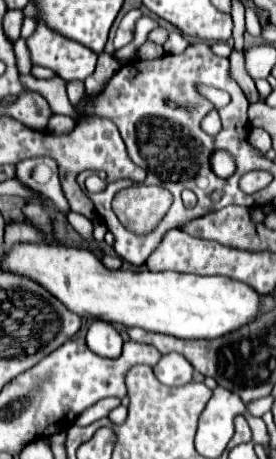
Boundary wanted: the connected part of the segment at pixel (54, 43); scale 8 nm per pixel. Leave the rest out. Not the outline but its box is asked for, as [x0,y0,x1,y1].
[27,20,97,82]

